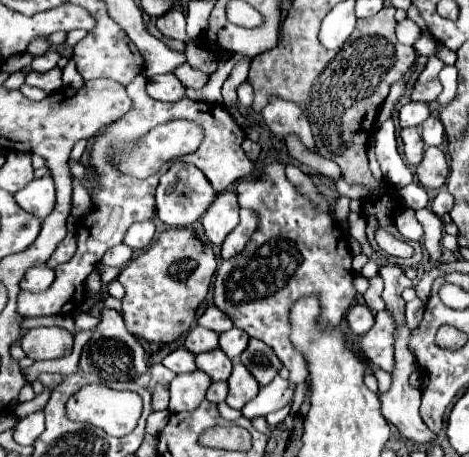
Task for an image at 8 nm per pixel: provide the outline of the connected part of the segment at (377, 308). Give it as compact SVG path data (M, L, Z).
M379 276L371 278L371 286L369 286L369 290L363 294L363 298L365 298L367 306L369 306L373 312L381 312L381 310L385 308L383 300L381 300L381 292L383 292L383 280L381 280Z

